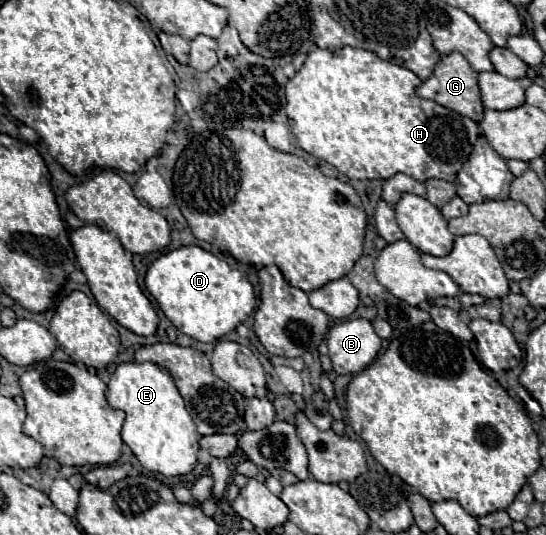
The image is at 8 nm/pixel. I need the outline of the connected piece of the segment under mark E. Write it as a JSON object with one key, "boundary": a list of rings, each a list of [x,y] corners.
{"boundary":[[[120,363],[112,373],[106,389],[106,401],[126,413],[122,441],[138,457],[140,465],[162,475],[186,475],[196,465],[198,431],[184,407],[178,387],[162,367],[154,363]]]}

